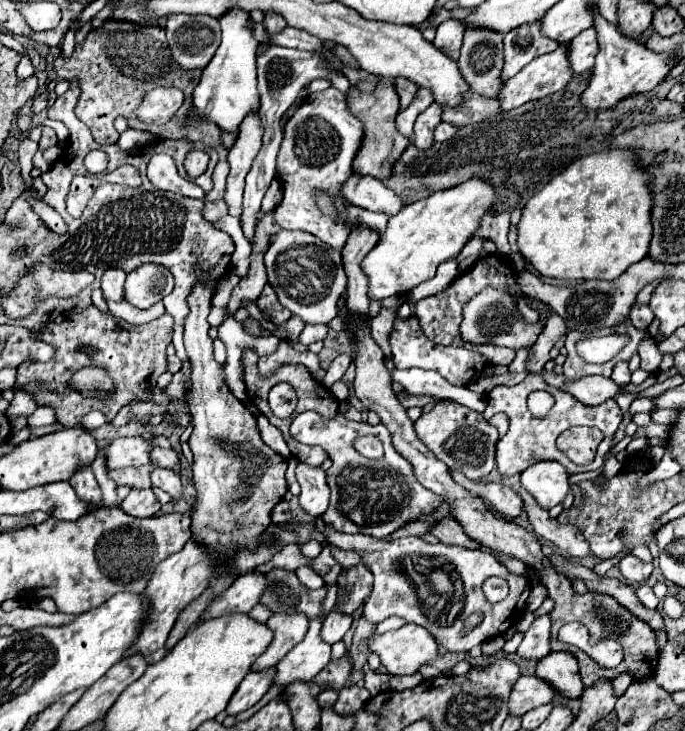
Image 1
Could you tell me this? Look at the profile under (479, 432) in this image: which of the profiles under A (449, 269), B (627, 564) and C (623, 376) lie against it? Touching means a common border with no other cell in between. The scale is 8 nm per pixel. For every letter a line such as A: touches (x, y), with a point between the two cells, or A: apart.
A: apart
B: apart
C: apart

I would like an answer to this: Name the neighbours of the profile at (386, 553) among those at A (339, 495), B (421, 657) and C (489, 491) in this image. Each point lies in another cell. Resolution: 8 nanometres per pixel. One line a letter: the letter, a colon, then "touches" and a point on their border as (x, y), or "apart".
A: touches (349, 532)
B: touches (426, 630)
C: apart

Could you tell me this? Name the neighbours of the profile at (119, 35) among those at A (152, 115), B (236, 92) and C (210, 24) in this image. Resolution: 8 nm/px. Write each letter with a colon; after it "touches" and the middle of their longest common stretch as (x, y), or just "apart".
A: touches (150, 90)
B: touches (196, 115)
C: touches (174, 58)

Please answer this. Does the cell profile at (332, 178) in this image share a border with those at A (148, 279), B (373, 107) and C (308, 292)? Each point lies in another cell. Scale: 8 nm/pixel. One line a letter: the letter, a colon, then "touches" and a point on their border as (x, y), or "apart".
A: apart
B: touches (363, 131)
C: touches (314, 236)

